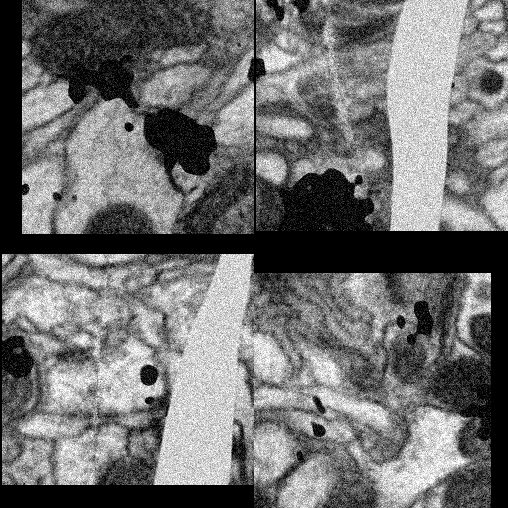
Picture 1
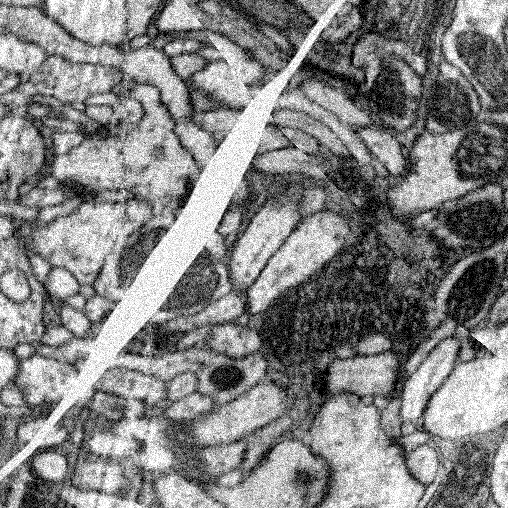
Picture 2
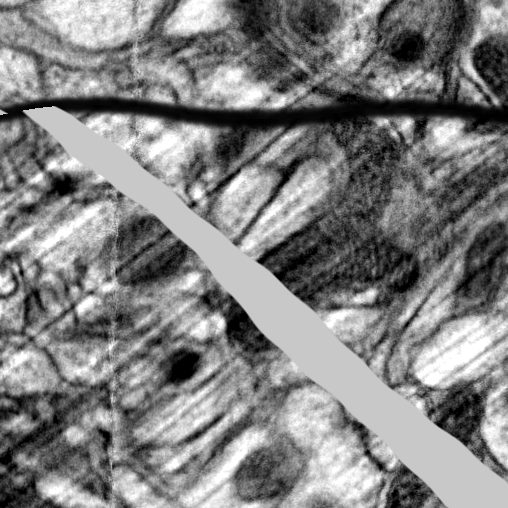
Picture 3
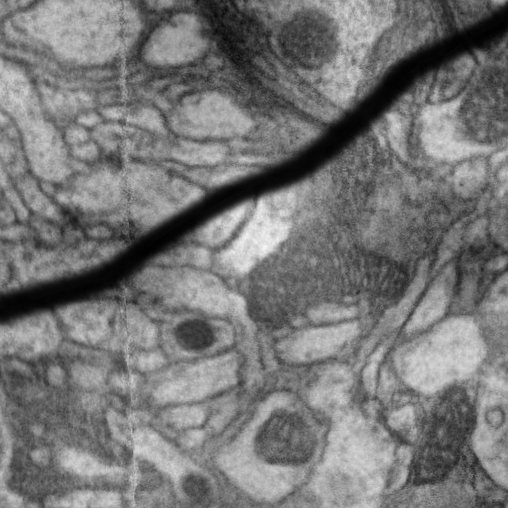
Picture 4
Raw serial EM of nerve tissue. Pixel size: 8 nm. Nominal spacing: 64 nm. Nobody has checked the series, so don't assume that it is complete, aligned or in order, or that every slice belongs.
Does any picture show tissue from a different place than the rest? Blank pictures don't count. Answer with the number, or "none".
none

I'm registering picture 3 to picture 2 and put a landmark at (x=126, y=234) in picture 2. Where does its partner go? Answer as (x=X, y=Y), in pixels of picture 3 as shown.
(x=118, y=228)

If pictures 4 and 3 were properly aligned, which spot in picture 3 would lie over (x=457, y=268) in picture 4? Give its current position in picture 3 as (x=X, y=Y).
(x=466, y=264)

